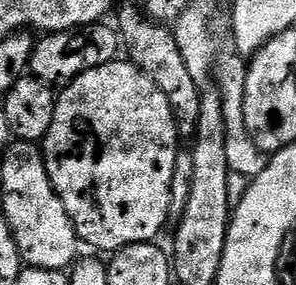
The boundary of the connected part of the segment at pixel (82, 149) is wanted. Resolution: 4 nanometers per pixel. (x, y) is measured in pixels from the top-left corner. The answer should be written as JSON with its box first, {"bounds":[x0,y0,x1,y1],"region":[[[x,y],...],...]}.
{"bounds":[43,59,179,251],"region":[[[125,59],[108,61],[103,67],[95,67],[83,75],[79,75],[69,85],[60,90],[57,106],[55,107],[55,119],[51,119],[51,131],[47,131],[43,142],[43,156],[47,175],[51,179],[53,189],[59,195],[71,223],[75,227],[78,238],[85,241],[93,249],[109,249],[116,251],[144,241],[153,241],[161,233],[165,221],[170,220],[169,204],[171,203],[171,179],[175,175],[175,163],[179,152],[179,134],[177,124],[171,111],[171,103],[167,103],[167,95],[155,87],[155,83],[149,78],[142,69]]]}

